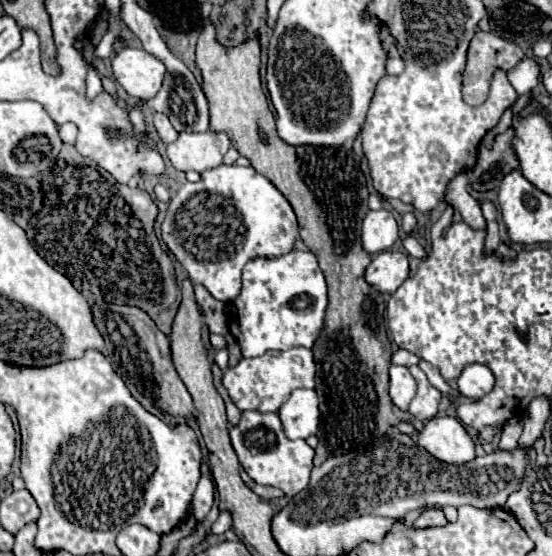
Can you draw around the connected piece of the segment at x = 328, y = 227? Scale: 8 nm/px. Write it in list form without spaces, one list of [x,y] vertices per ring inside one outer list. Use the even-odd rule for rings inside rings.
[[[205,20],[203,32],[197,40],[197,68],[201,70],[203,82],[201,88],[205,98],[209,100],[211,114],[211,130],[227,132],[233,146],[241,156],[249,158],[253,168],[269,178],[289,200],[299,220],[299,234],[305,246],[317,256],[319,266],[325,274],[329,288],[329,306],[325,312],[325,326],[321,336],[313,344],[313,358],[317,360],[317,384],[315,392],[319,396],[321,422],[319,422],[319,446],[315,448],[315,466],[325,462],[329,456],[341,456],[345,452],[359,452],[369,444],[375,444],[389,426],[397,426],[401,420],[409,420],[409,412],[401,412],[389,400],[389,366],[391,366],[391,342],[385,332],[385,300],[383,294],[377,292],[365,280],[365,268],[371,262],[371,256],[361,248],[361,220],[369,212],[367,208],[367,176],[361,168],[361,158],[353,152],[351,144],[343,144],[341,148],[317,148],[317,146],[297,146],[285,144],[277,136],[275,114],[269,108],[269,102],[261,88],[259,74],[259,58],[261,44],[259,32],[255,38],[245,40],[241,46],[223,48],[217,40],[215,26],[211,20]]]

